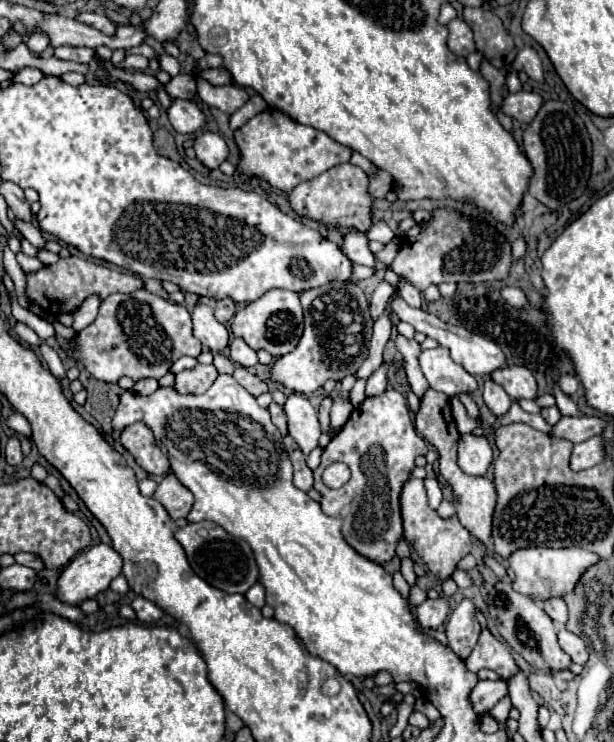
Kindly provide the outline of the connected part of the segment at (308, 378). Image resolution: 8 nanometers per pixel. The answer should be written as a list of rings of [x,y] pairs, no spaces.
[[[332,281],[324,287],[308,289],[300,293],[300,301],[306,319],[304,335],[292,353],[280,357],[272,365],[272,379],[296,393],[310,395],[328,379],[342,381],[348,373],[356,373],[360,369],[360,359],[368,357],[372,317],[364,291],[350,281]]]

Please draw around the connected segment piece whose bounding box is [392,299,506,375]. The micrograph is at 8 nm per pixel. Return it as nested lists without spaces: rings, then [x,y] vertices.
[[[396,299],[394,305],[392,305],[392,309],[394,309],[394,313],[400,317],[400,321],[410,323],[416,331],[424,333],[426,337],[436,339],[442,347],[446,347],[446,349],[450,351],[450,357],[452,357],[458,365],[462,365],[470,375],[490,375],[492,371],[496,371],[496,369],[500,369],[500,367],[506,365],[506,363],[504,363],[504,353],[502,353],[502,349],[500,349],[494,341],[490,341],[490,339],[486,339],[486,337],[474,335],[474,333],[466,331],[464,327],[444,323],[444,321],[440,321],[436,315],[432,315],[432,313],[428,313],[428,311],[424,311],[424,309],[416,311],[414,307],[408,307],[408,305],[404,303],[404,299]]]

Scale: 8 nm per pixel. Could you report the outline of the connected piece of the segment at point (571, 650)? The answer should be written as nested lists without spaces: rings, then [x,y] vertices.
[[[562,629],[562,631],[558,633],[558,645],[562,647],[564,653],[570,655],[572,663],[584,665],[584,663],[588,661],[588,649],[586,649],[586,643],[584,643],[578,635],[574,635],[574,633]]]

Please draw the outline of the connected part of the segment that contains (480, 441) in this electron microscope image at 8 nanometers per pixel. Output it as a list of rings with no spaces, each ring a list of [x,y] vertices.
[[[462,435],[458,443],[458,465],[464,473],[482,477],[492,463],[492,449],[484,437]]]

